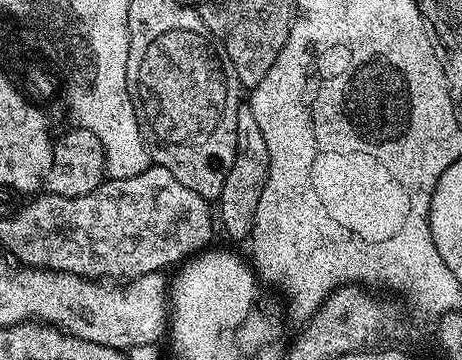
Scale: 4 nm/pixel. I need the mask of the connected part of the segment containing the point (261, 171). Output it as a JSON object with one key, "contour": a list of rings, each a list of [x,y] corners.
{"contour":[[[240,104],[237,111],[237,155],[229,175],[225,175],[225,187],[217,202],[217,221],[235,241],[246,242],[253,231],[253,219],[257,219],[257,203],[261,203],[261,191],[265,191],[265,179],[269,179],[269,147],[257,119],[253,119],[250,104]]]}

